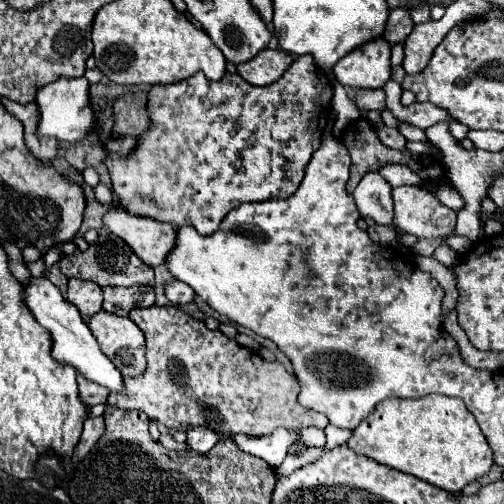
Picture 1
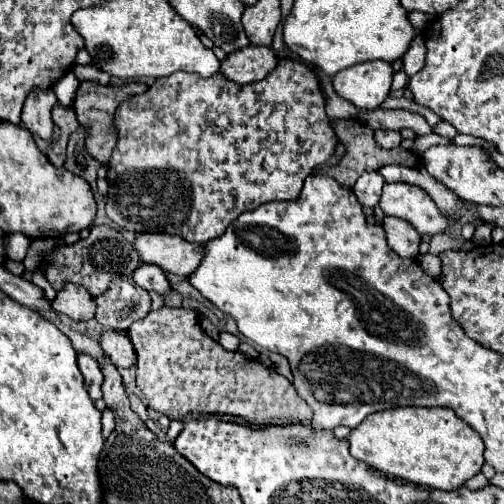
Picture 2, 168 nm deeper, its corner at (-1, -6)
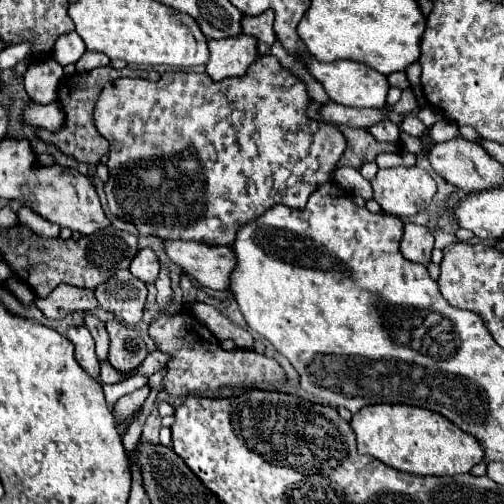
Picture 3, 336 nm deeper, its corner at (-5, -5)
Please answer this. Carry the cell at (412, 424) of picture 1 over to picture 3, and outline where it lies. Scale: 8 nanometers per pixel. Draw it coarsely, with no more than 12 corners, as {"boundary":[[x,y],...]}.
{"boundary":[[369,405],[357,451],[419,477],[469,473],[473,435],[429,409]]}

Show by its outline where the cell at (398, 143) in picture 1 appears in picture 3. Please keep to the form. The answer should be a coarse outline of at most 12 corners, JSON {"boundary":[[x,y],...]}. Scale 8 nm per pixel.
{"boundary":[[389,119],[369,129],[375,139],[399,141],[399,127]]}

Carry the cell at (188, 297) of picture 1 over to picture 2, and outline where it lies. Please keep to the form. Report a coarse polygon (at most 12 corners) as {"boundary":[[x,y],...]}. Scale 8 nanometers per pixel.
{"boundary":[[141,262],[133,272],[141,288],[167,294],[171,290],[161,268]]}

